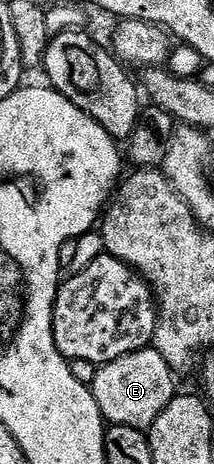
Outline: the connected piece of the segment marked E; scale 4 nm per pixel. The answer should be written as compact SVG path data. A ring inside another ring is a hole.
M144 349L117 357L117 361L112 363L102 364L89 386L108 424L147 431L153 421L161 417L165 405L169 405L169 401L176 396L175 375L176 372L159 351Z

